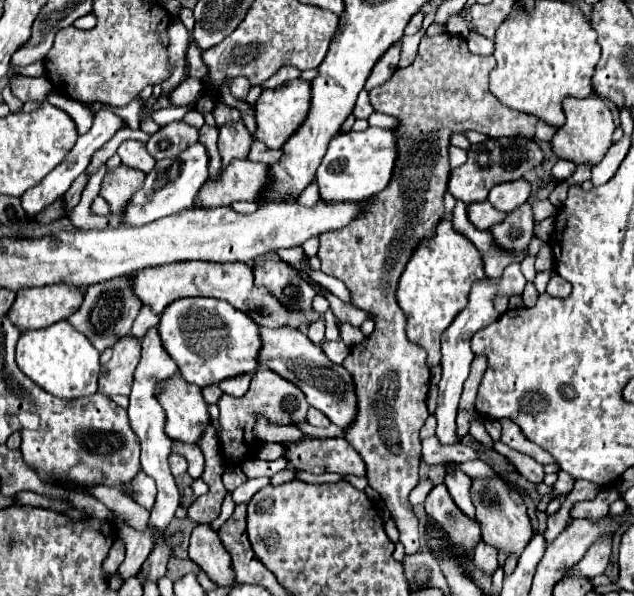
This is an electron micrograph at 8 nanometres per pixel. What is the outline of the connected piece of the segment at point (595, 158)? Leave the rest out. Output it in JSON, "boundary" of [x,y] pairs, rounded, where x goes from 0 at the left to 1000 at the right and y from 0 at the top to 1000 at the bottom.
{"boundary":[[[897,161],[888,168],[888,188],[891,188],[894,201],[869,235],[872,252],[882,258],[882,265],[904,268],[907,275],[916,275],[916,272],[942,275],[961,252],[964,228],[970,218],[961,178],[945,161],[926,161],[926,164],[901,164]]]}

